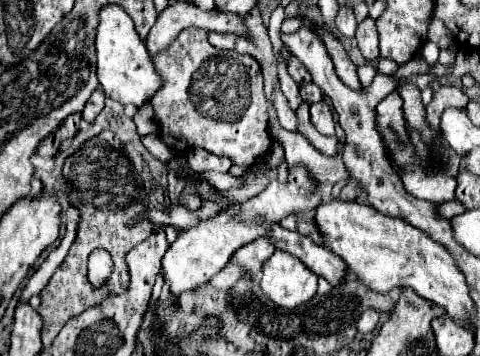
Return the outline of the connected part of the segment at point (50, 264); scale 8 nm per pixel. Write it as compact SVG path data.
M67 218L65 236L61 238L59 246L45 258L45 262L35 270L35 274L29 278L29 282L27 282L27 286L25 286L25 290L23 290L19 302L25 302L25 300L29 300L31 296L41 294L41 290L45 288L45 284L49 282L49 278L53 276L53 272L57 270L57 266L65 260L65 254L67 254L69 246L71 246L73 240L75 240L75 230L77 230L77 218Z

